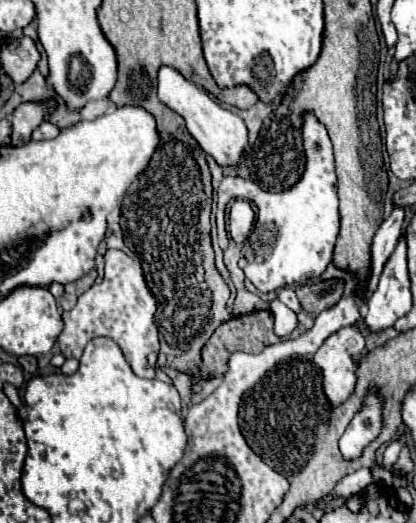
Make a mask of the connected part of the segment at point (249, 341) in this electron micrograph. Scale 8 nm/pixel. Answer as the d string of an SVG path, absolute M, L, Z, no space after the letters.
M256 310L256 312L244 314L244 316L234 316L228 322L220 324L214 330L214 334L208 338L208 342L202 348L202 364L210 372L210 378L216 378L216 376L220 376L220 372L226 370L226 354L230 350L242 350L242 352L248 352L248 354L260 354L266 346L276 344L280 340L286 340L286 338L278 338L274 334L274 314L270 310Z

